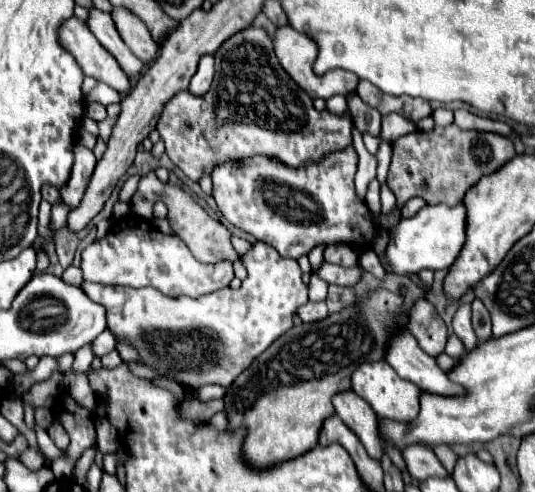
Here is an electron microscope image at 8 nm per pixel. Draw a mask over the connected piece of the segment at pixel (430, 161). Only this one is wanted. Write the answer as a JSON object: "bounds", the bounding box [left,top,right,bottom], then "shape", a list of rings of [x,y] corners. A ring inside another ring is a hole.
{"bounds":[380,123,516,231],"shape":[[[454,123],[448,127],[436,127],[434,131],[414,131],[394,141],[394,155],[388,171],[388,185],[396,195],[396,209],[388,215],[380,215],[380,225],[384,231],[392,229],[396,221],[402,219],[400,209],[412,197],[422,197],[428,205],[458,205],[464,193],[480,181],[482,175],[494,173],[506,161],[510,161],[516,151],[510,139],[496,133],[464,131]]]}

